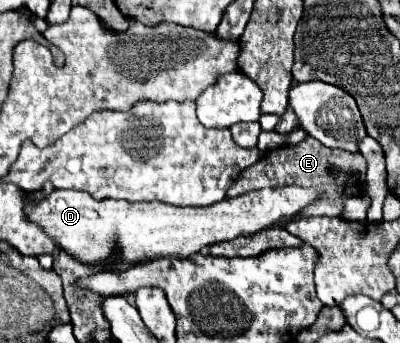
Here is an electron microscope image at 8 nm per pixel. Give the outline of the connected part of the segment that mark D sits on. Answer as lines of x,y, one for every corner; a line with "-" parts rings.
273,187
243,193
211,207
173,207
165,203
129,203
103,199
95,201
83,191
53,191
39,205
27,209
27,217
39,223
57,247
83,263
93,263
119,253
121,263
137,265
151,257
189,257
207,245
231,241
241,235
255,235
283,217
295,217
299,209
319,197
315,187

